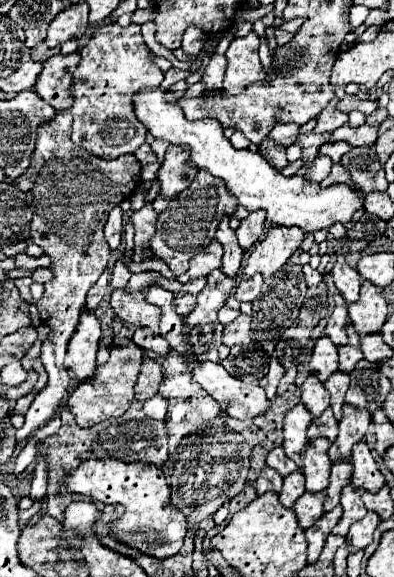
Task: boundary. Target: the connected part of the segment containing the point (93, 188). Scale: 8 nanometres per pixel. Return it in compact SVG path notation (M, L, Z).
M70 109L58 111L52 119L44 121L38 127L38 139L36 139L36 149L34 149L34 157L30 157L30 167L24 175L20 175L16 179L16 187L20 191L26 193L28 197L28 205L32 205L32 225L30 225L30 241L40 245L44 249L44 253L52 259L52 273L54 277L44 283L44 295L38 301L38 313L44 325L48 325L50 337L46 341L42 341L42 363L48 371L48 385L36 395L36 399L32 401L30 409L26 411L26 421L24 425L16 431L16 441L22 443L24 439L30 437L32 431L36 431L38 427L42 427L44 423L48 423L50 419L54 419L58 415L58 409L68 393L68 369L64 367L64 353L66 353L66 345L76 329L76 321L80 317L80 309L84 307L86 301L86 293L90 289L92 283L96 283L98 275L106 269L108 265L108 257L110 257L110 247L104 239L104 225L108 219L108 211L124 201L126 197L130 197L134 193L134 189L139 186L141 182L140 171L141 165L136 161L133 154L122 155L114 159L114 161L104 161L100 157L90 155L88 151L76 147L70 141L70 133L72 133L72 113Z

